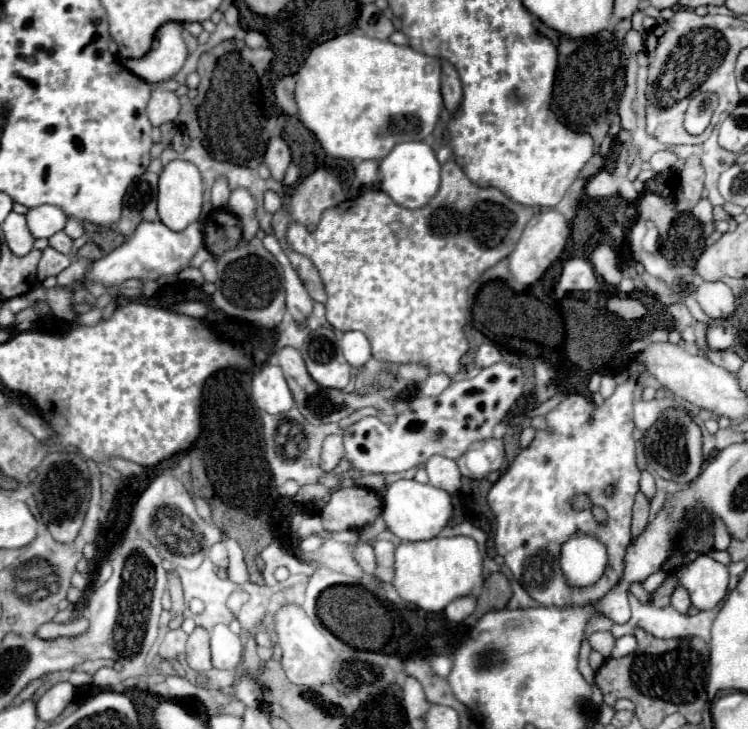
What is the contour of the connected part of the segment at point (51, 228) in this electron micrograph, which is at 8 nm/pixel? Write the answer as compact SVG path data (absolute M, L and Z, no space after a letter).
M39 205L27 211L27 225L35 239L49 239L67 223L67 215L55 205Z

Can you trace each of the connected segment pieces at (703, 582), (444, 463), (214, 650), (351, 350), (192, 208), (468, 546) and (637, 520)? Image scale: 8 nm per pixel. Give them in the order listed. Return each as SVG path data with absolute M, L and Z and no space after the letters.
M699 555L693 563L675 571L675 575L667 577L667 581L651 595L653 603L657 607L667 605L667 597L677 583L685 585L685 589L691 595L693 607L697 607L699 611L709 611L717 607L727 595L729 573L725 565L713 561L707 555Z
M435 455L425 463L425 471L429 475L429 483L447 493L457 493L461 487L461 473L453 459Z
M217 625L211 631L211 659L217 669L233 669L241 661L243 639L227 625Z
M347 331L341 339L343 357L355 369L361 369L371 359L371 345L361 331Z
M171 161L159 175L157 212L159 219L173 231L181 231L199 221L203 205L203 181L199 169L189 161Z
M435 537L429 541L397 545L393 587L409 605L439 613L457 597L475 595L483 581L483 555L471 537Z
M639 493L633 505L633 521L631 521L631 537L637 539L643 533L643 495Z

